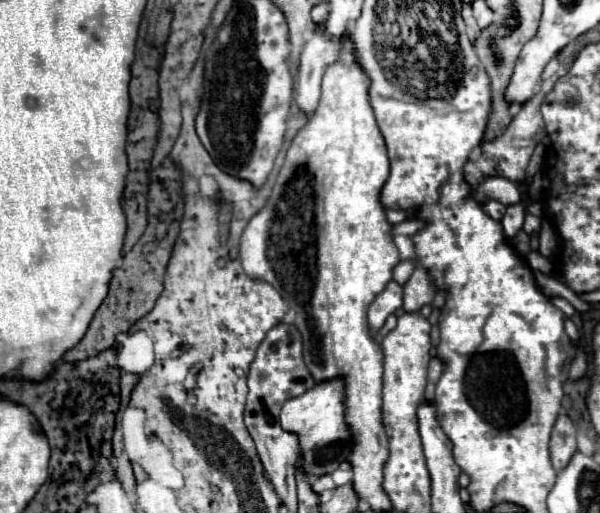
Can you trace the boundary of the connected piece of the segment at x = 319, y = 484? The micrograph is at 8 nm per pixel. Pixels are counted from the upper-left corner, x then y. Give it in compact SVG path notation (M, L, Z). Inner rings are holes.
M325 474L325 476L319 476L319 478L315 478L313 480L313 490L315 492L325 492L325 490L333 490L335 488L335 484L333 484L333 478L331 478L331 474Z

